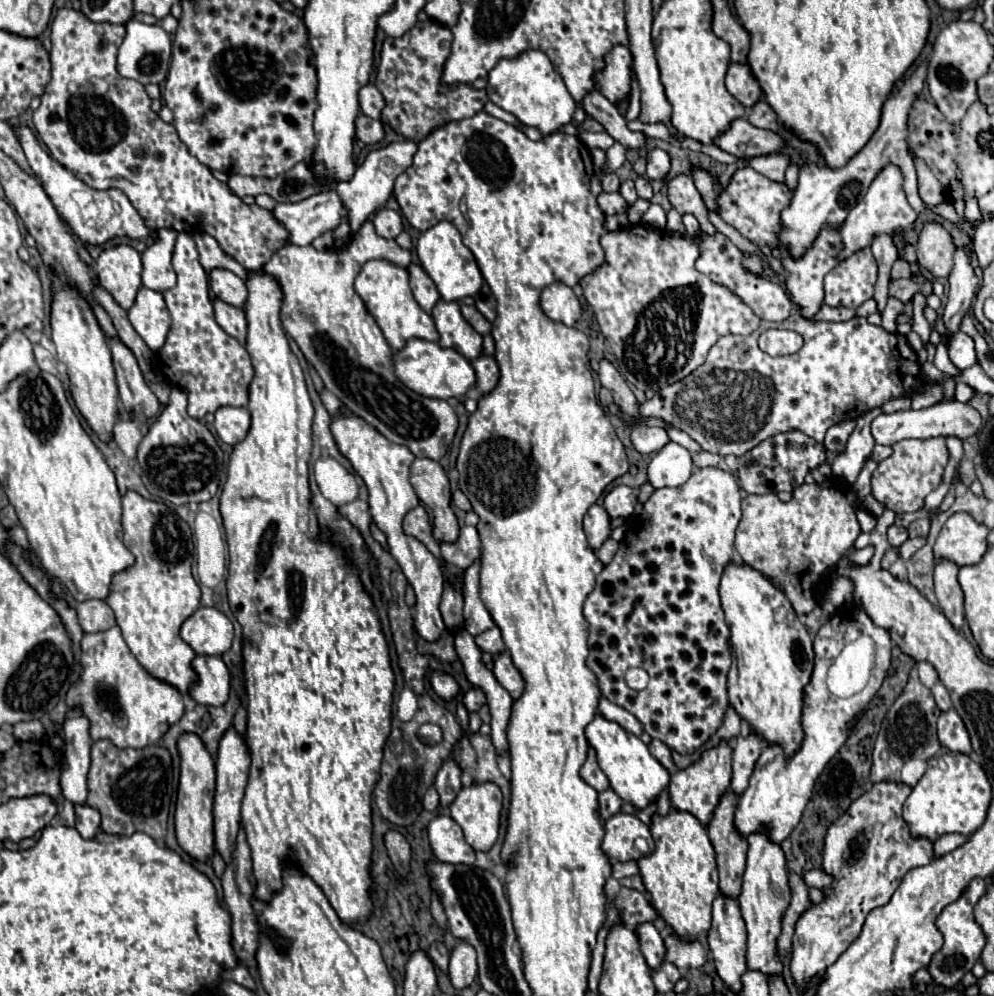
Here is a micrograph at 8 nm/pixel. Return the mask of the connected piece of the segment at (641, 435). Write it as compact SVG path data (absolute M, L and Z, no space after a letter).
M634 426L630 440L634 450L640 454L654 454L670 442L666 430L658 426Z

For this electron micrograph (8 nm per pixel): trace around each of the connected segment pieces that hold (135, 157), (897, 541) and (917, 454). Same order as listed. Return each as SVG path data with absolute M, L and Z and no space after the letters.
M60 8L52 22L52 78L42 94L38 110L34 110L34 128L38 130L42 142L48 146L50 154L66 168L70 168L82 182L96 190L120 188L140 212L150 228L174 228L176 232L208 232L220 244L220 248L236 258L248 272L260 270L270 256L286 244L286 230L272 218L270 210L258 204L244 204L228 186L216 180L210 170L190 156L188 148L176 134L172 124L162 122L162 118L152 112L146 90L136 80L122 78L116 72L116 54L126 36L120 24L94 24L82 12L72 8Z
M898 526L888 528L888 542L892 546L900 546L904 540L908 540L908 530L906 528L898 528Z
M942 436L928 440L910 438L896 442L892 448L894 454L882 460L872 474L872 496L894 512L916 512L922 508L924 498L942 482L944 466L950 458L946 452L946 440Z

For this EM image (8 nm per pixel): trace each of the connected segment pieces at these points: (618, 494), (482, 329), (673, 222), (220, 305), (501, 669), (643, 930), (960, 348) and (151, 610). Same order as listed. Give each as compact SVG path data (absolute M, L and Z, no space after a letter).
M614 486L606 498L604 508L612 518L628 518L634 512L638 490L630 486Z
M462 306L462 316L466 318L466 322L468 322L478 334L482 334L482 336L490 334L492 324L476 310L476 306Z
M674 208L667 213L666 230L672 234L686 234L684 224L682 224L682 216Z
M214 300L216 322L226 330L228 336L246 346L246 316L240 308L234 308L222 300Z
M508 650L494 658L494 676L510 692L510 696L514 700L518 700L518 696L522 696L524 680L522 680L522 674L518 672L518 668L514 668L514 662L510 660Z
M642 922L636 928L636 936L640 942L642 956L646 958L648 966L652 970L656 970L664 960L664 942L662 942L660 932L656 930L656 926L652 922Z
M958 332L958 334L954 334L950 338L948 354L950 354L950 360L954 362L954 366L958 366L960 370L966 370L972 364L976 364L974 340L968 334L964 334L964 332Z
M136 492L122 498L124 546L136 556L136 564L112 580L108 606L116 614L122 636L150 676L174 686L180 694L190 694L190 684L198 682L192 668L196 652L180 638L180 626L200 606L200 586L192 576L192 532L190 526L168 506L144 500Z

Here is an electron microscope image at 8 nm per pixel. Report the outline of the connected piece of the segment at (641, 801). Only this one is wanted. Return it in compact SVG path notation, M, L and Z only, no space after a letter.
M600 714L586 726L586 738L590 746L596 750L598 764L602 772L610 780L610 788L626 802L630 802L636 808L646 808L650 802L658 798L658 794L668 786L670 774L662 764L650 754L648 746L636 738L634 734L628 734L618 724L604 720Z

